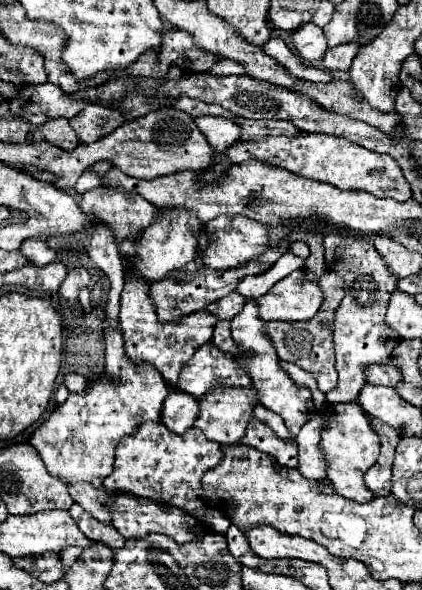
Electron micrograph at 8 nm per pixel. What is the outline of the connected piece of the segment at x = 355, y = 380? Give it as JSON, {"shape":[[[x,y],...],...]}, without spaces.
{"shape":[[[324,238],[324,260],[330,272],[344,278],[344,298],[334,316],[334,346],[338,388],[326,394],[328,402],[356,402],[360,388],[366,382],[364,370],[368,364],[384,364],[390,360],[392,348],[400,342],[398,334],[384,324],[390,294],[396,288],[396,278],[388,272],[376,248],[366,240]]]}

